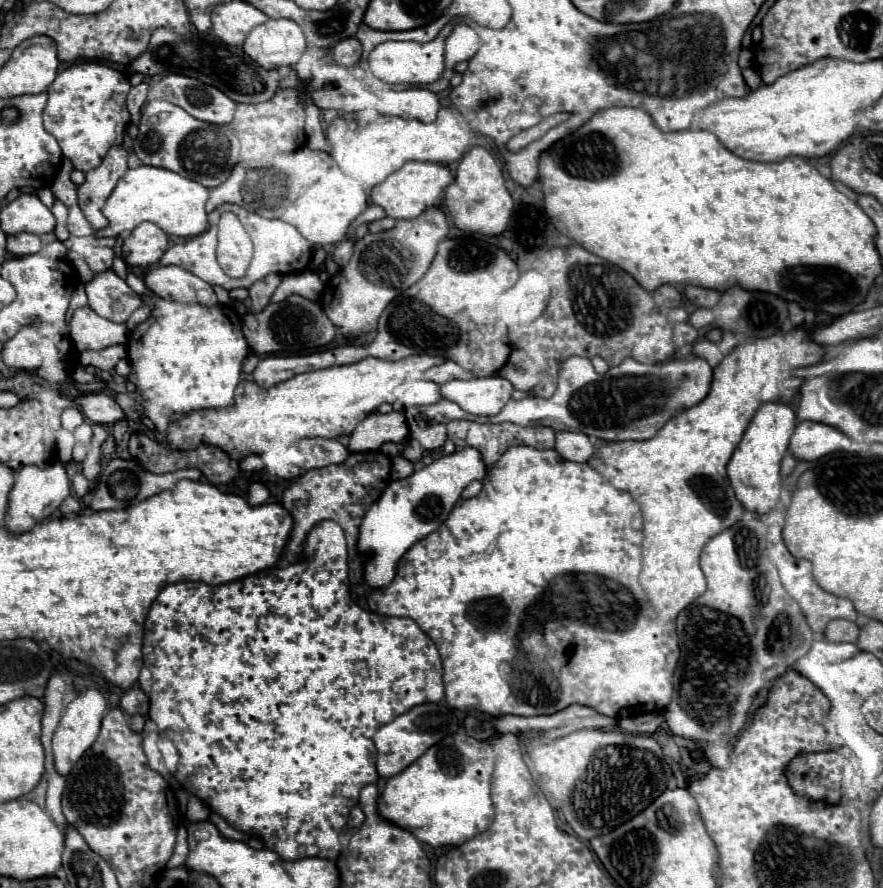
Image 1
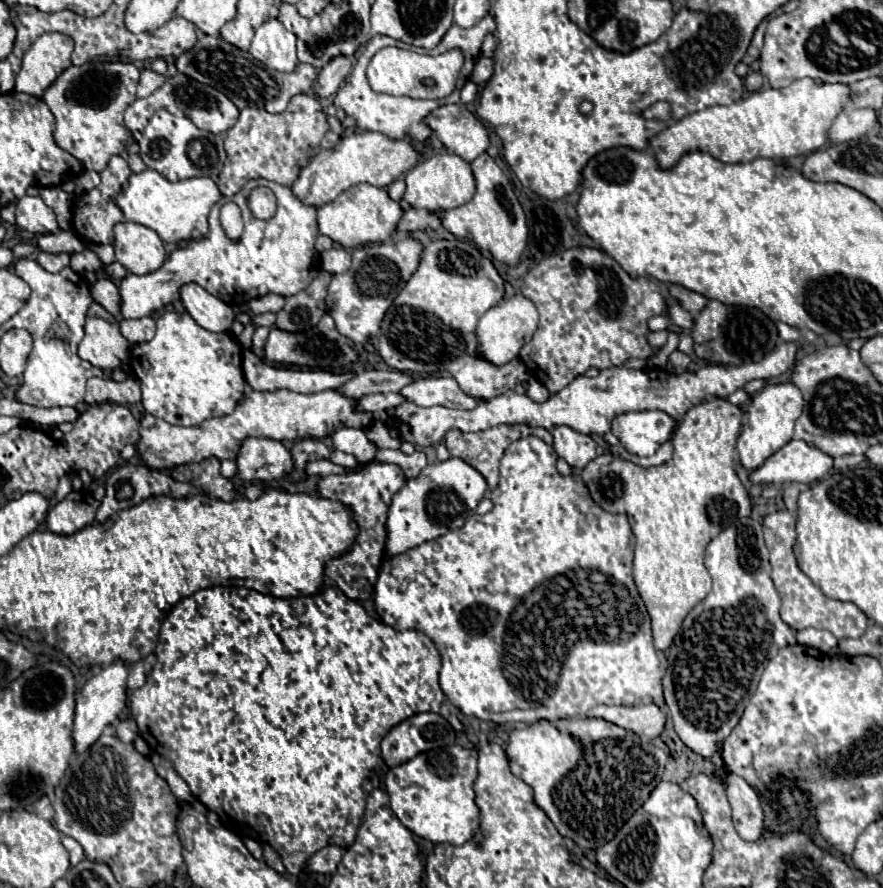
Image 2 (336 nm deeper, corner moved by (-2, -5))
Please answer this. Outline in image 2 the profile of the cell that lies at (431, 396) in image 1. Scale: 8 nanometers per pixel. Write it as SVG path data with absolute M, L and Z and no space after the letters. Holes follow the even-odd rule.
M384 393L384 395L368 395L368 397L360 397L356 409L358 411L386 411L390 407L398 407L400 403L404 403L406 399L400 393Z

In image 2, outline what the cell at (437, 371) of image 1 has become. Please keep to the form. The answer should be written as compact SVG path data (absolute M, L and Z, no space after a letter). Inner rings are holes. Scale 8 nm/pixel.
M364 371L356 377L352 377L348 383L344 383L338 391L346 397L360 399L370 393L390 393L400 391L404 385L410 385L414 379L402 371Z

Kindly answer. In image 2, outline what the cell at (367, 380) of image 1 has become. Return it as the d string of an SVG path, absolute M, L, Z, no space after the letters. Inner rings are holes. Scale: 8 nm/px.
M288 389L260 393L248 391L232 415L214 417L204 421L198 427L180 427L170 425L164 419L154 415L144 415L140 419L140 441L136 443L140 457L146 465L154 469L176 467L184 463L198 463L208 457L236 459L240 443L246 437L268 437L278 441L302 441L302 439L324 439L330 437L340 427L360 427L366 429L372 423L372 413L356 411L356 401L348 401L348 397L340 397L336 389L320 391L320 393L294 393Z

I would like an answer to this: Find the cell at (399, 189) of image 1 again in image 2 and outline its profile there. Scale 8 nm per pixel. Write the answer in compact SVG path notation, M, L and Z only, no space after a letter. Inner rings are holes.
M444 153L444 155L432 155L430 159L420 161L412 171L406 173L404 199L414 209L446 211L468 203L474 197L474 191L476 191L476 185L474 185L474 175L470 171L470 165L454 153L452 155Z

